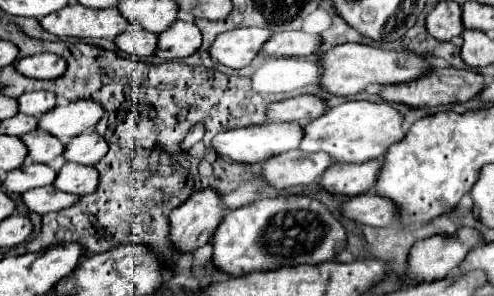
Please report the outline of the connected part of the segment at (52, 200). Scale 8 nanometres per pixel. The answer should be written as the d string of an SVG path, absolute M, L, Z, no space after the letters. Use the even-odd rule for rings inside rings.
M48 186L48 188L34 188L24 192L22 202L28 210L36 214L48 214L48 212L58 212L76 204L78 196L72 196L72 194L56 190L54 186Z

